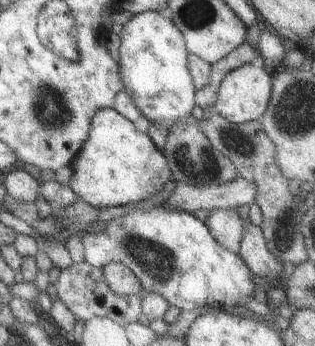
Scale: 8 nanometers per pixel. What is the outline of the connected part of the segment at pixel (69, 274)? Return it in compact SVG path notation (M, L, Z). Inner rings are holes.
M73 263L61 269L54 281L57 299L60 300L71 312L75 319L85 322L89 317L102 316L125 326L127 323L136 322L141 312L141 299L137 294L125 296L116 295L103 280L101 268L95 268L84 263Z

